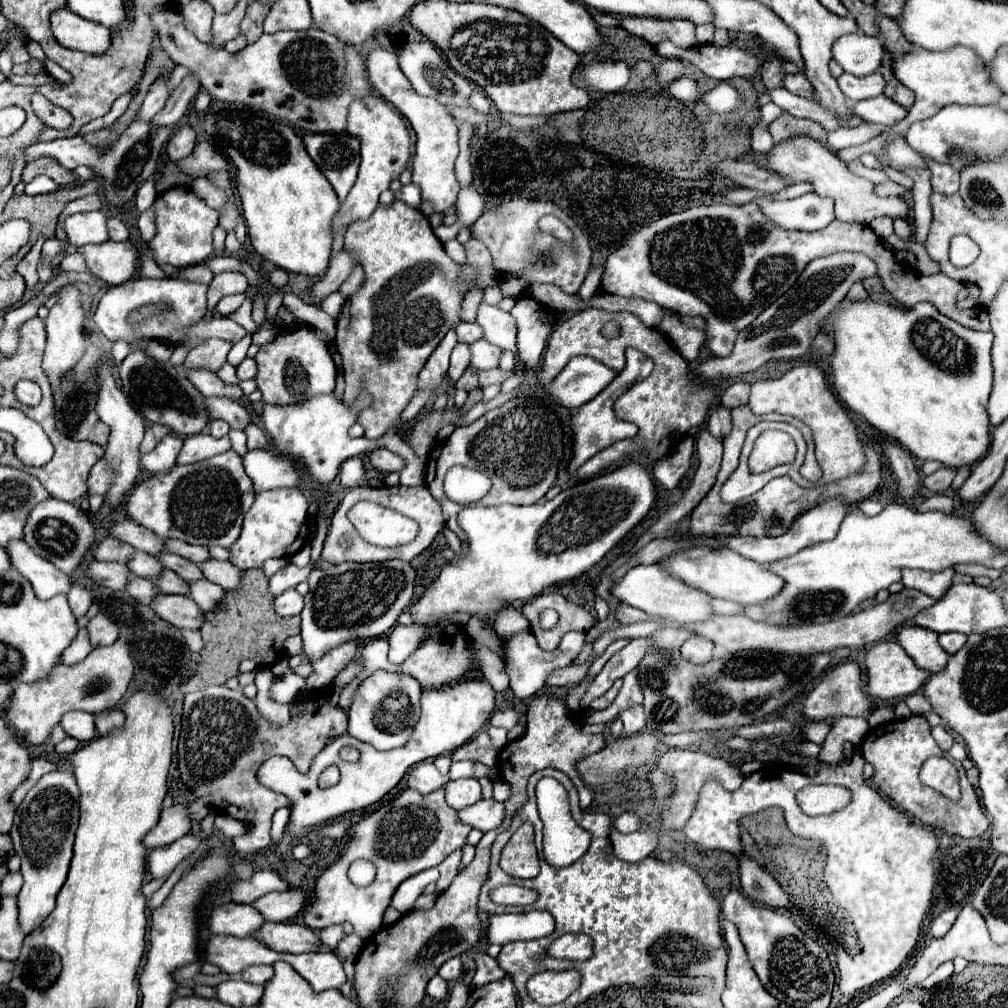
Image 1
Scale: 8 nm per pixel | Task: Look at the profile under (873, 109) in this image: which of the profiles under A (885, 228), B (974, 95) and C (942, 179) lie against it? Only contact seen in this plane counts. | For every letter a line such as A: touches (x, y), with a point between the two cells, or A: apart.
A: apart
B: touches (898, 121)
C: apart

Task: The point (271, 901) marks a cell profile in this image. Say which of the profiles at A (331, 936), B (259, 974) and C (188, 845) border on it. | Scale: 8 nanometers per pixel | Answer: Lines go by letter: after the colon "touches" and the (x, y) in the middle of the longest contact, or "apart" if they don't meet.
A: apart
B: apart
C: apart

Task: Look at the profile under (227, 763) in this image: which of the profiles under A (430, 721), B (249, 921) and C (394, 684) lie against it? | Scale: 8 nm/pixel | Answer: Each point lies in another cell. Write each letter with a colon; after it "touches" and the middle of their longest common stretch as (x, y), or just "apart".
A: touches (272, 788)
B: apart
C: touches (347, 721)

